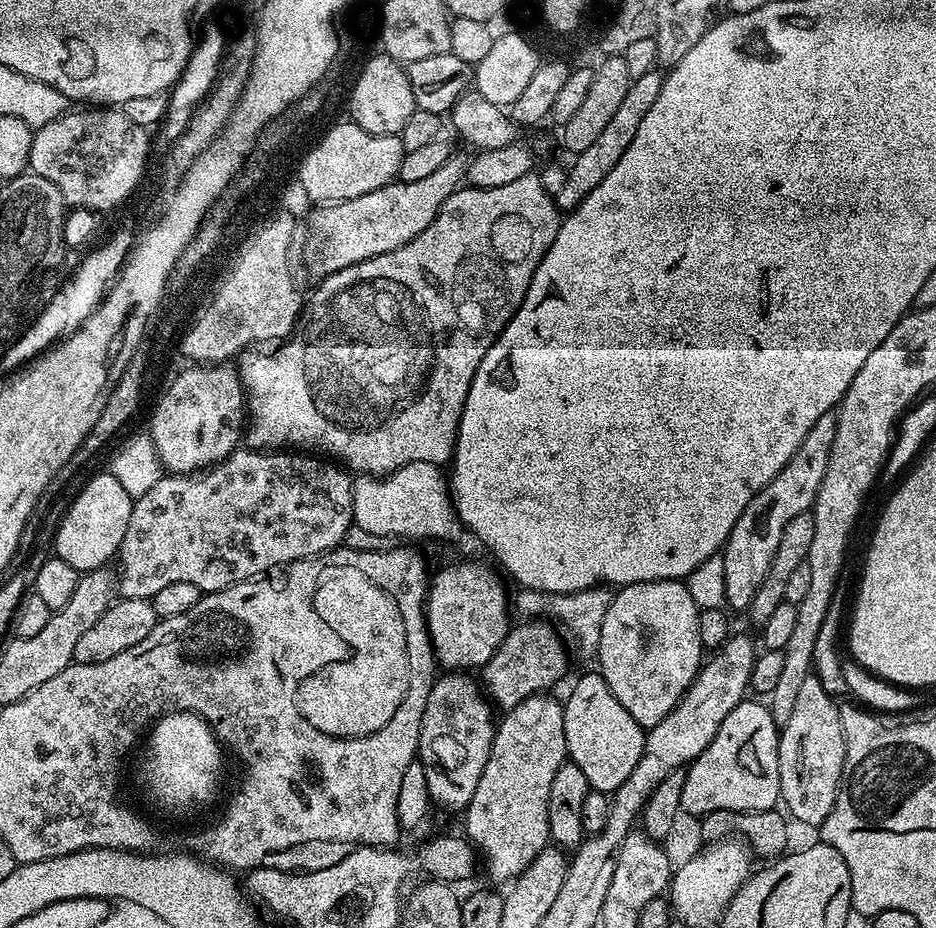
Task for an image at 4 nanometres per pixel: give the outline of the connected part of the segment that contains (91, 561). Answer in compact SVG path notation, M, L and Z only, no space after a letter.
M111 471L100 472L80 493L76 496L76 501L68 508L68 513L64 516L64 521L59 521L55 529L56 538L55 555L62 562L70 562L74 570L78 573L93 572L96 568L103 568L109 562L108 559L115 557L122 546L122 538L126 538L126 526L130 526L130 514L132 513L133 497L122 488L118 479L112 476Z

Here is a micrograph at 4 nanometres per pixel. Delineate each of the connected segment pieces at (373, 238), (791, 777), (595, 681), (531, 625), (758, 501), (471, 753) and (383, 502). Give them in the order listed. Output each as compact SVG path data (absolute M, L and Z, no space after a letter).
M454 154L427 178L418 178L418 182L397 179L378 190L370 190L370 194L313 207L316 209L308 220L308 245L304 248L309 274L323 278L366 258L398 250L398 246L418 238L434 222L438 210L442 210L442 202L465 183L468 162L467 155Z
M813 674L802 682L790 722L779 729L778 770L780 771L780 800L788 807L787 815L800 824L819 826L830 814L844 773L844 727L840 717L841 705L832 701L824 684Z
M592 670L576 680L564 705L564 729L566 730L567 759L586 774L589 789L594 792L614 793L626 778L630 778L638 758L644 753L645 729L640 727L629 712L610 694L599 671Z
M532 618L527 622L520 622L517 628L516 625L509 627L506 638L482 668L483 691L497 709L500 707L500 710L507 710L518 706L518 702L526 698L547 693L567 674L568 652L555 630L557 631L544 618Z
M836 412L822 414L814 426L810 426L806 438L802 438L802 446L782 466L782 470L766 485L756 497L749 502L746 510L730 530L727 542L722 549L724 561L724 589L726 604L733 612L743 613L754 602L754 594L758 594L758 586L770 574L770 562L774 562L774 554L778 551L778 542L782 539L782 530L786 530L790 518L809 511L818 494L818 486L822 486L822 478L826 478L826 466L830 458L830 450L834 446L836 433Z
M452 670L437 679L422 713L418 753L418 763L426 770L426 784L430 786L433 805L459 810L467 809L470 798L474 798L478 778L482 778L482 770L486 770L490 758L494 735L493 709L481 685L468 676L471 675Z
M411 460L409 464L400 464L397 467L397 472L389 471L387 474L360 474L355 477L352 481L352 519L358 525L362 526L362 530L370 530L370 534L382 534L389 538L395 538L395 536L405 536L405 541L416 542L412 540L444 540L450 542L456 551L460 552L460 556L464 558L475 557L476 553L483 551L483 544L477 535L467 529L467 525L461 523L460 517L456 515L455 505L451 500L450 488L447 479L441 474L443 472L437 465L431 464L430 462L422 462L421 460Z

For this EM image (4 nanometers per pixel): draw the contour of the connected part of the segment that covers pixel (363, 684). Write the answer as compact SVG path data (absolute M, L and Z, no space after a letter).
M348 568L330 571L335 578L321 582L324 588L318 594L318 610L326 622L332 622L330 626L334 626L342 638L360 638L360 642L356 642L356 670L330 670L320 682L306 682L295 699L295 706L315 729L323 733L344 739L369 736L395 716L394 709L400 708L408 690L406 628L392 596L374 582L364 580L362 572Z

